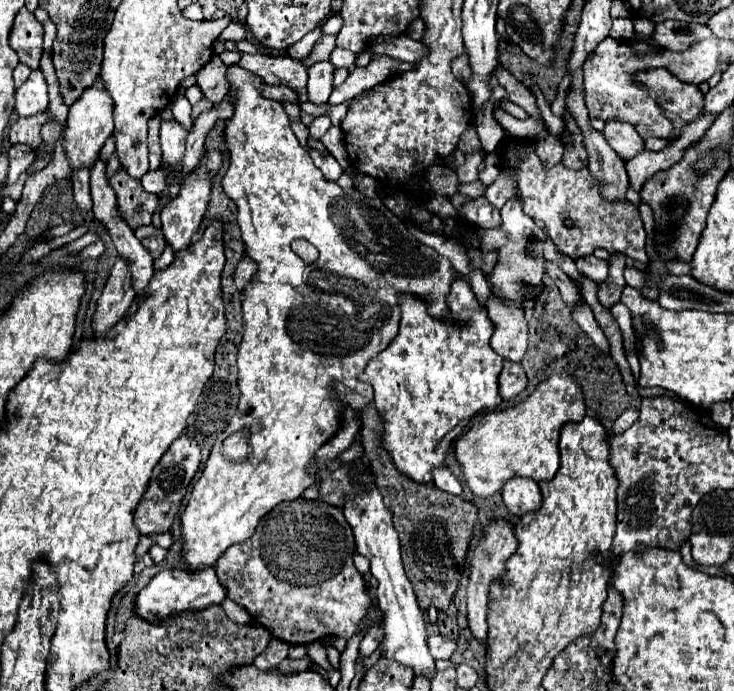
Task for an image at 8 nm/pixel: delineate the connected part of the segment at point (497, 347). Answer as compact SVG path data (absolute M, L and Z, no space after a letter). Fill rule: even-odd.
M494 296L488 298L486 308L488 316L496 326L496 332L490 340L492 350L506 360L520 362L528 348L528 328L524 320L524 310L518 304L502 304Z

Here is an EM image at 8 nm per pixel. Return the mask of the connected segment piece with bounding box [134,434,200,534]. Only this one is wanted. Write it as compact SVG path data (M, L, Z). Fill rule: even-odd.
M180 436L172 442L172 446L166 450L166 454L160 458L160 462L154 468L154 474L150 478L150 486L146 490L146 494L142 496L136 514L134 514L134 522L136 528L140 530L140 534L162 534L168 532L168 528L174 522L174 516L180 510L180 502L186 496L188 484L194 478L196 470L200 466L200 448L194 440L190 440L188 436Z

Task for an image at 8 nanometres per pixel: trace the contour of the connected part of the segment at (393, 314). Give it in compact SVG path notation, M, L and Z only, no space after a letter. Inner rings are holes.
M232 64L228 66L226 70L226 80L230 84L230 92L228 92L228 98L232 100L232 106L234 106L234 114L226 120L226 128L224 128L224 138L226 138L226 148L228 148L228 154L230 154L230 168L228 172L224 174L222 178L222 188L226 192L226 196L230 200L234 200L234 204L238 206L238 224L242 228L242 240L244 240L244 250L246 254L256 260L258 264L258 274L254 276L254 280L246 286L244 290L244 296L242 296L242 314L244 314L244 322L246 322L246 328L244 328L244 338L242 338L242 344L240 344L240 350L238 350L238 388L240 388L240 404L238 404L238 410L236 414L232 416L228 428L232 432L232 428L242 428L246 434L248 434L248 442L252 446L252 452L248 456L246 462L242 464L234 464L234 462L228 462L222 458L220 454L220 442L226 438L222 436L216 446L212 448L210 452L210 458L202 470L202 476L198 478L198 482L194 484L194 490L192 490L192 496L188 500L188 506L180 518L180 534L182 534L182 562L190 568L200 568L200 566L214 566L218 556L222 556L230 546L234 544L242 544L246 542L260 518L270 512L278 502L286 502L286 500L294 500L298 498L308 486L316 484L316 480L312 478L312 474L308 472L308 466L314 458L314 452L328 440L328 436L332 436L336 430L338 430L338 424L340 424L340 412L344 406L350 406L354 410L364 410L370 402L372 402L372 386L366 384L366 382L360 382L358 376L364 372L366 364L370 362L370 358L374 358L378 352L382 352L390 340L398 334L398 324L400 324L400 308L398 308L398 302L396 302L396 294L398 292L412 292L416 296L424 296L428 300L428 312L432 316L442 316L446 318L448 316L448 306L446 306L446 294L450 292L450 278L456 278L456 270L450 268L450 260L440 256L434 248L428 248L424 246L422 242L418 242L410 230L406 228L404 220L398 218L396 214L392 214L382 202L380 198L366 198L364 194L360 194L356 188L340 188L338 184L334 182L328 182L324 180L322 172L312 164L312 158L308 154L308 150L304 150L292 128L290 128L290 120L288 120L288 114L284 110L284 106L280 102L274 102L274 100L268 100L262 96L260 88L266 86L266 82L256 76L254 72L248 72L244 68L240 68L238 64ZM296 238L304 238L308 240L310 244L314 244L320 252L320 258L314 262L314 264L306 264L302 258L298 258L298 254L290 248L290 244L296 240Z

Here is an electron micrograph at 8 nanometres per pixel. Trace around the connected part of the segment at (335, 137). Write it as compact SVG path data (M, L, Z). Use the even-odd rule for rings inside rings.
M332 125L330 130L321 138L321 142L344 170L350 165L340 127Z

